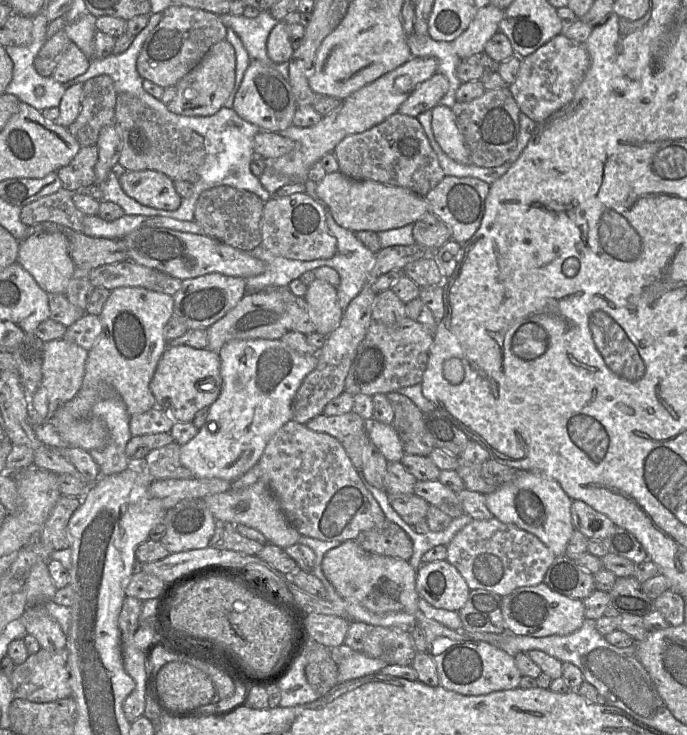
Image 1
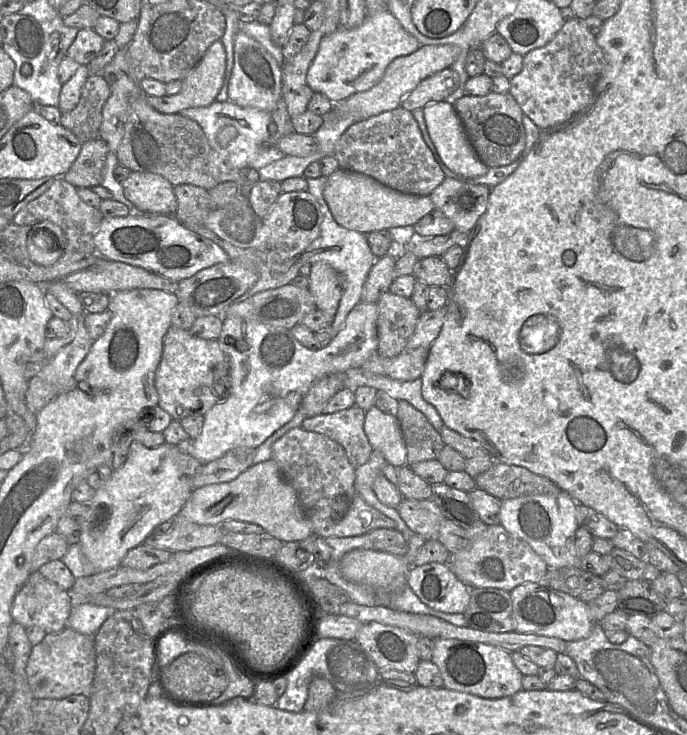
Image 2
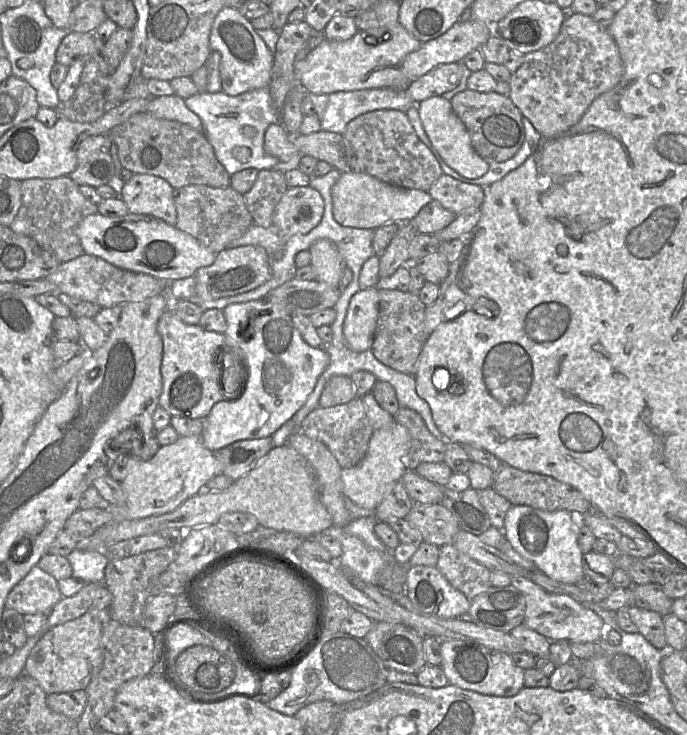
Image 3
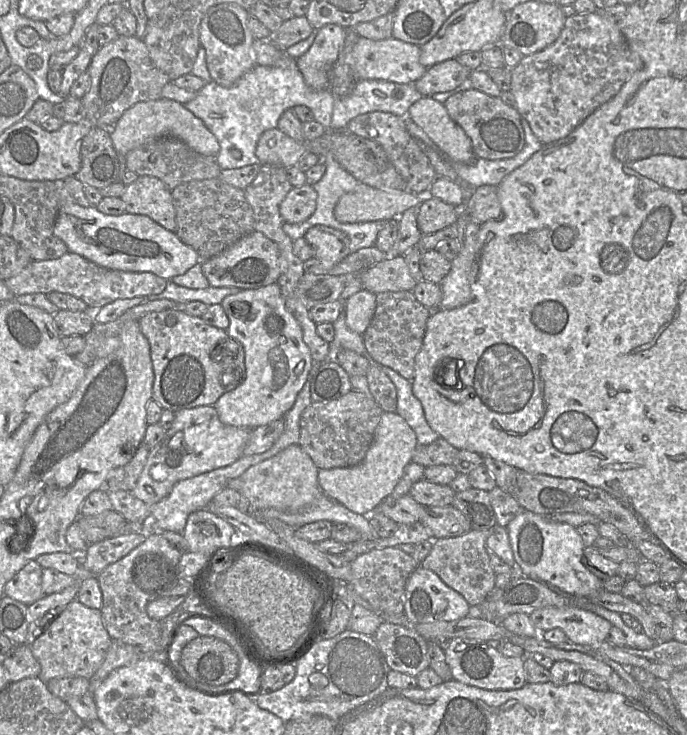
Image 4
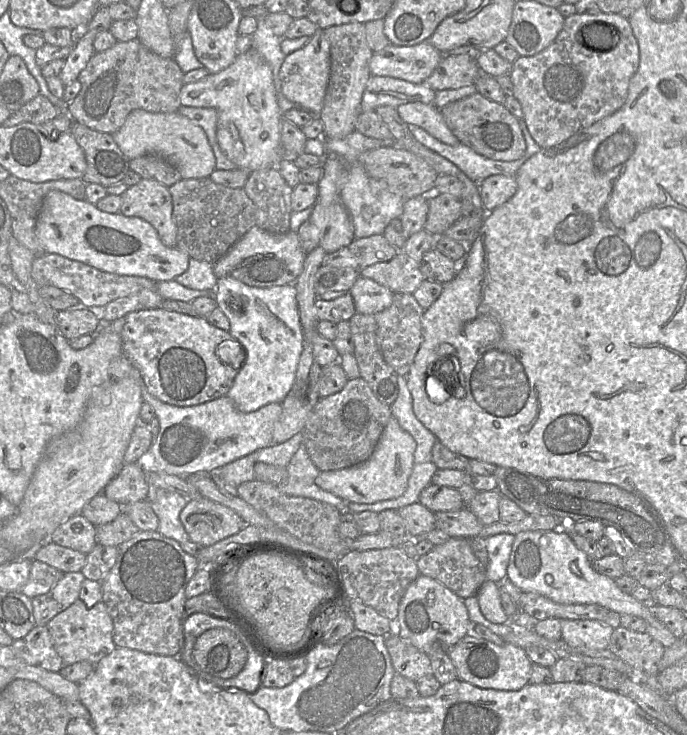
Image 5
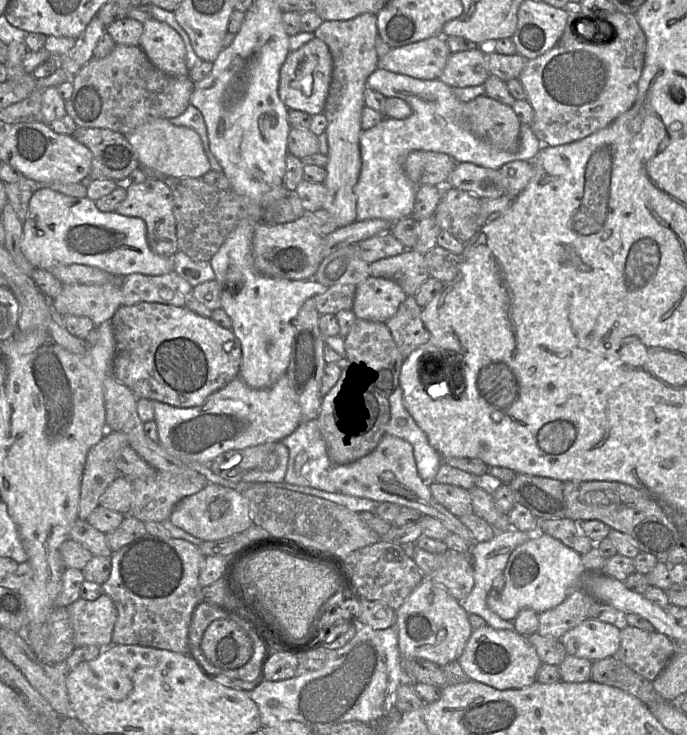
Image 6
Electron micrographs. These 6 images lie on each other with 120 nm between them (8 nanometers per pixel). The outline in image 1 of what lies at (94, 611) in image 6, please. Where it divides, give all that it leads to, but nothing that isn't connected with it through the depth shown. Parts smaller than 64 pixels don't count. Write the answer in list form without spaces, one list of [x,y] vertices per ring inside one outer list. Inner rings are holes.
[[[41,648],[37,653],[29,655],[23,664],[15,666],[9,676],[14,699],[24,699],[35,703],[53,702],[71,697],[69,679],[67,648],[57,652]]]

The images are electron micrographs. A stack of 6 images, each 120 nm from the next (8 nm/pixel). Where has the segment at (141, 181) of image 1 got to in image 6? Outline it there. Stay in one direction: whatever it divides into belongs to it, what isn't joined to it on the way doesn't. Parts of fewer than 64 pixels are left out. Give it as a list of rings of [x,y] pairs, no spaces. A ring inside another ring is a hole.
[[[147,178],[144,182],[132,184],[127,189],[127,197],[117,206],[115,212],[143,219],[146,223],[147,242],[151,250],[162,257],[173,257],[179,251],[173,205],[172,191],[164,179]]]

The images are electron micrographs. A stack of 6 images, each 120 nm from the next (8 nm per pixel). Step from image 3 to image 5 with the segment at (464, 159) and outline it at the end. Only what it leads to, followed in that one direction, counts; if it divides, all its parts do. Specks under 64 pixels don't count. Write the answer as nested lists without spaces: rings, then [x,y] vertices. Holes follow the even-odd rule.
[[[415,101],[397,107],[401,119],[407,124],[419,126],[429,134],[448,145],[457,145],[459,139],[448,127],[441,110],[434,104]]]

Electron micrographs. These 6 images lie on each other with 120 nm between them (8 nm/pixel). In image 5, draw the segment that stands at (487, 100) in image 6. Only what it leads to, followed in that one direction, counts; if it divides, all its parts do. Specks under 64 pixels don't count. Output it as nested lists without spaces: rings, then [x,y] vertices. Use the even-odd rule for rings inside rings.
[[[476,92],[443,106],[441,113],[459,141],[478,154],[493,160],[513,161],[526,151],[526,141],[519,120],[502,103]]]

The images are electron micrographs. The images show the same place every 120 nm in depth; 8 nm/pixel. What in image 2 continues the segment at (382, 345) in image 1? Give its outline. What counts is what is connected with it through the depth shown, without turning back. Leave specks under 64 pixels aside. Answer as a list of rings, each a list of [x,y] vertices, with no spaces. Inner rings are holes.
[[[446,305],[438,310],[422,311],[413,334],[396,357],[371,356],[361,368],[399,381],[421,378],[430,347],[439,335],[446,319]]]

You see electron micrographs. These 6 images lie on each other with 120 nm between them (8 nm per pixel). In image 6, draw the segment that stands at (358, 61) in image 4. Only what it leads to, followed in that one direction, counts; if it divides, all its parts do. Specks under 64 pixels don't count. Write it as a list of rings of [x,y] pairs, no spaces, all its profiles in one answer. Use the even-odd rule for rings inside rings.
[[[443,36],[391,48],[379,58],[378,67],[423,80],[438,79],[451,51]]]

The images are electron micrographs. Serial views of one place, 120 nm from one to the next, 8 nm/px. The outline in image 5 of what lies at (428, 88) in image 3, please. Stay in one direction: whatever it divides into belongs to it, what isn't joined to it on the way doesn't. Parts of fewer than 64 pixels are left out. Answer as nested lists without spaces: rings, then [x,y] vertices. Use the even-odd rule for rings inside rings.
[[[445,54],[423,83],[435,91],[457,89],[475,84],[481,73],[476,59],[465,54]]]

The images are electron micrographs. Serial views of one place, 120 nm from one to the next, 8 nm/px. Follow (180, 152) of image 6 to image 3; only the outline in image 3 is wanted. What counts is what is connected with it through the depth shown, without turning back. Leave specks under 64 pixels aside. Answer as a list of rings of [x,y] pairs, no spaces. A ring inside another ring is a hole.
[[[176,94],[150,98],[146,112],[157,118],[176,120],[204,132],[199,116],[186,107],[185,99]]]

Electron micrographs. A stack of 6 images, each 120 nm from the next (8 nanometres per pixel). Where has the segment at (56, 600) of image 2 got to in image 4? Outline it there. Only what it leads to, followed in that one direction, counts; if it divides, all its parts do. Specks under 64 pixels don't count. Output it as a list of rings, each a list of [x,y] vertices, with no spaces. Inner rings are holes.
[[[36,560],[29,561],[5,584],[4,595],[27,606],[44,597],[41,585],[42,569]]]

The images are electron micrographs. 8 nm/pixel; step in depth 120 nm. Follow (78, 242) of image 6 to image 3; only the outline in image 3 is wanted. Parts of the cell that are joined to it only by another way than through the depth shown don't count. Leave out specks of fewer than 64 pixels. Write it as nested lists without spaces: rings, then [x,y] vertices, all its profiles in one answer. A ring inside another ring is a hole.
[[[96,213],[82,220],[77,234],[85,254],[100,257],[119,268],[145,273],[173,281],[195,274],[200,267],[212,265],[216,254],[191,235],[151,215],[128,213],[122,217],[106,217]]]

